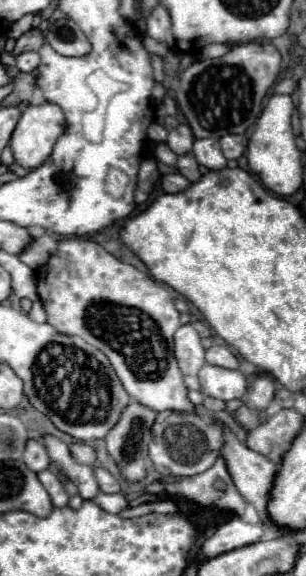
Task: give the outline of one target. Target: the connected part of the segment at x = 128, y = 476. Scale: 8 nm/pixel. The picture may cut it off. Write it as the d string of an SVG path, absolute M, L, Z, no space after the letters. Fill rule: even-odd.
M131 401L119 423L105 437L107 451L127 483L139 483L147 475L147 445L151 441L151 425L155 415L155 411Z

